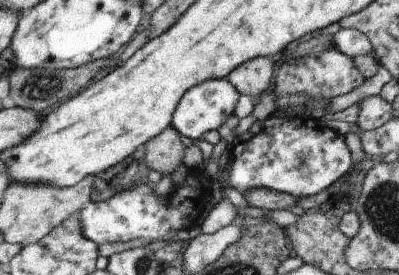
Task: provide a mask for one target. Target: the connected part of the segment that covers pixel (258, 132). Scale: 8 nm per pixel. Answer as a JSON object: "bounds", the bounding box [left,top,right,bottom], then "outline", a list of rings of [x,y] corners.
{"bounds":[229,113,351,197],"outline":[[[277,113],[263,121],[256,120],[249,129],[235,140],[231,150],[233,168],[229,182],[245,194],[252,188],[268,188],[294,197],[324,196],[331,184],[348,174],[351,168],[351,152],[344,136],[331,130],[316,118],[287,117]]]}

